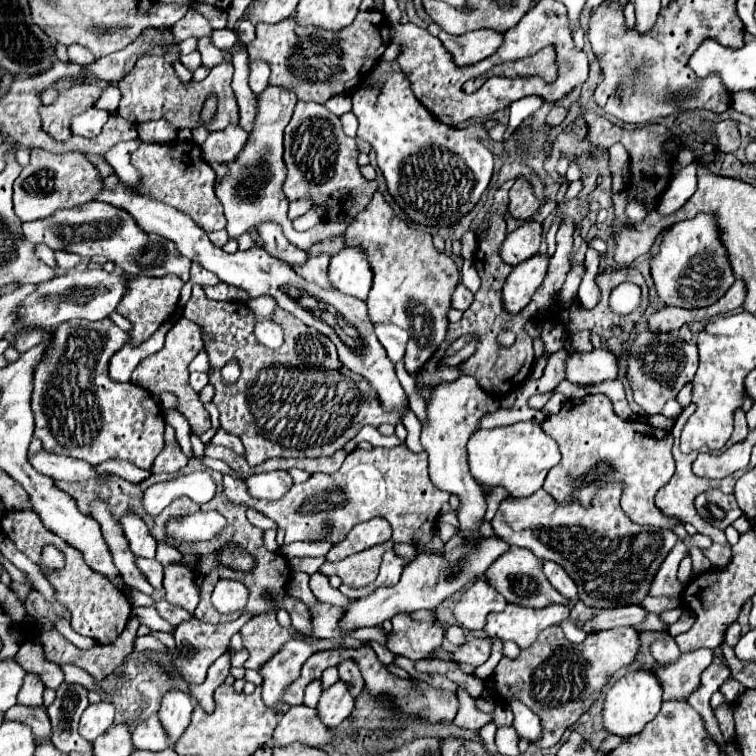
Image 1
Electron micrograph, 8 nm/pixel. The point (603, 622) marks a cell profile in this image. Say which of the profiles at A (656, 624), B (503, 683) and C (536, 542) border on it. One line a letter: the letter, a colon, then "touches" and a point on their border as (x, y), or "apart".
A: touches (641, 622)
B: touches (610, 628)
C: touches (619, 606)

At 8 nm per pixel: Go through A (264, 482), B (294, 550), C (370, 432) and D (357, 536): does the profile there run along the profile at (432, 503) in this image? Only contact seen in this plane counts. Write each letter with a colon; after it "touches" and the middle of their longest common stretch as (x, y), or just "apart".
A: touches (262, 497)
B: touches (311, 541)
C: touches (388, 447)
D: touches (366, 521)

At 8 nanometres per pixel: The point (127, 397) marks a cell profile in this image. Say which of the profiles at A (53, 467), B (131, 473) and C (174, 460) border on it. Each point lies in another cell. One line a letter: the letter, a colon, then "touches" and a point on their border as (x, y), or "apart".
A: touches (68, 456)
B: touches (124, 460)
C: touches (157, 456)

